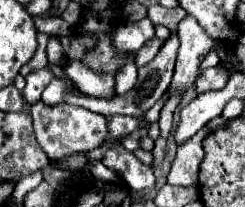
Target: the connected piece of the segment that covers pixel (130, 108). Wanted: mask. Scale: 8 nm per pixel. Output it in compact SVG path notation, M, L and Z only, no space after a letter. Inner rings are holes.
M172 33L172 37L162 45L162 49L158 51L158 55L148 63L144 65L142 69L138 69L138 81L134 85L134 89L126 95L126 97L120 97L116 95L114 99L96 99L96 97L88 97L88 95L82 95L82 93L76 93L74 97L68 97L66 103L72 103L72 105L80 105L80 107L86 107L90 111L96 111L96 113L110 113L110 115L134 115L134 117L142 117L168 89L170 85L170 79L172 79L172 73L174 73L174 63L176 63L176 55L178 55L178 47L180 47L180 41L178 41L178 33Z

